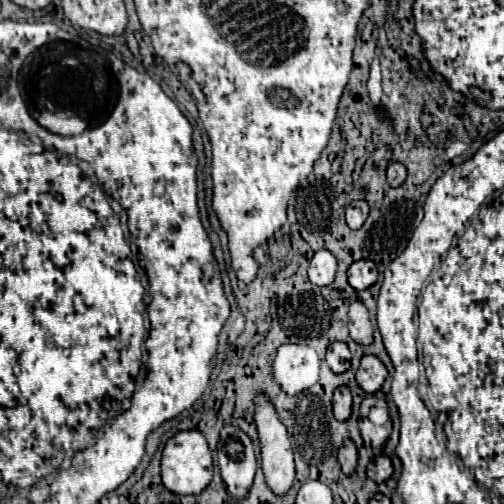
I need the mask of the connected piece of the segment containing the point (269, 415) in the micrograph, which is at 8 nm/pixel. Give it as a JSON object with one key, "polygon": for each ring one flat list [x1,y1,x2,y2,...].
{"polygon":[[264,395,256,397,256,425,260,433,260,447,262,447,262,471,266,477,268,487,276,495,284,495,294,479,294,457,286,427,280,423,272,403,264,399]]}

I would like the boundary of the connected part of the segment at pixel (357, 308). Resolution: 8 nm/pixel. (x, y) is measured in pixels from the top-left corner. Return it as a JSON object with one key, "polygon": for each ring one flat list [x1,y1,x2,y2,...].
{"polygon":[[360,301,352,303,348,317,350,317,350,337,352,337,358,345,370,345,370,343,372,343,374,327,372,327,372,323,370,323,368,309,364,307,364,303,360,303]]}

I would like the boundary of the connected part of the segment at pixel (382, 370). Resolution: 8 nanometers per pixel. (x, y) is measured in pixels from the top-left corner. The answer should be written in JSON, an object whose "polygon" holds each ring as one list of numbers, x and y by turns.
{"polygon":[[364,355,360,361,360,369,356,373,356,381,364,393,376,393,382,387,386,375,388,375,388,371,378,357]]}

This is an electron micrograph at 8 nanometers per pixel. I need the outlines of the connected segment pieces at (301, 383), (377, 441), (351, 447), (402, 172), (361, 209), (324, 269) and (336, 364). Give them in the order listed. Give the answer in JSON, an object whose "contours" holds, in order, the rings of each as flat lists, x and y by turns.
{"contours":[[[282,345,272,361,272,381,278,383,286,395,298,395,304,389,312,387,318,381,318,371,320,371,320,359,316,351,304,345]],[[366,395,366,399,362,401,362,407,360,407,360,431,362,431,362,437,364,437,366,445,370,445,374,453,380,453,380,449,386,445,386,441,392,433,392,425,376,427,368,421,368,411,374,405,384,405,384,401,376,399,374,395]],[[346,439,338,451,338,463,342,465,342,473,344,475,352,475,354,469,356,469,356,463,358,463,358,449,356,445]],[[390,163,388,165,388,183,392,187,400,187,406,179,406,167,402,163]],[[352,201,348,205,348,209,346,209,346,223,348,223,348,227,360,229,364,225,366,217,368,217,368,211,370,211,370,207,368,207,366,201]],[[318,251,308,267,308,277,314,285,330,285,336,277,336,257,330,251]],[[332,343,326,353,326,363,334,373,344,373,350,367,352,353,346,343]]]}

